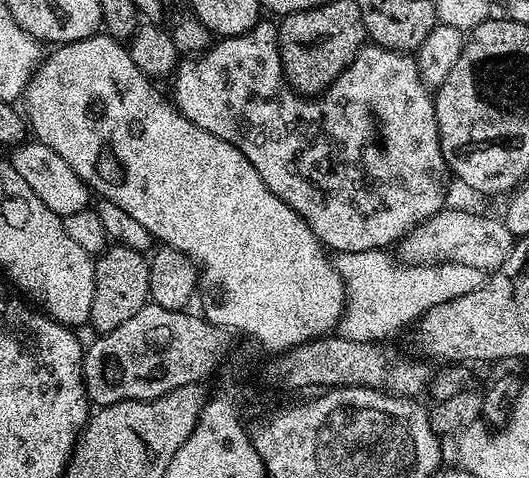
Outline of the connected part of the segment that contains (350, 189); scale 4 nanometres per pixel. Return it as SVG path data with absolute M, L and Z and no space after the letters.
M260 19L253 28L241 35L216 40L206 53L200 53L194 59L180 60L173 74L173 82L175 81L173 104L175 108L181 115L185 115L185 119L189 119L197 127L217 135L217 139L225 139L225 143L229 143L233 147L237 147L237 151L241 151L241 155L245 155L245 159L249 159L249 163L253 163L253 167L257 171L257 175L261 175L265 187L269 187L269 191L273 191L273 195L277 195L277 199L289 203L289 207L293 207L293 211L297 211L297 215L301 215L301 219L305 219L305 223L309 223L313 235L317 235L317 239L328 250L340 254L369 251L370 249L386 250L388 247L394 246L422 221L429 219L448 204L447 177L449 181L449 170L441 155L437 115L434 114L435 99L429 86L419 78L418 60L414 56L398 53L392 49L382 49L380 45L374 43L367 43L355 56L350 67L341 71L341 75L337 75L337 79L324 93L318 94L317 99L305 97L302 93L297 93L292 89L287 82L287 76L283 74L281 51L279 50L279 30L274 20L271 20L272 22L267 20L271 19Z

